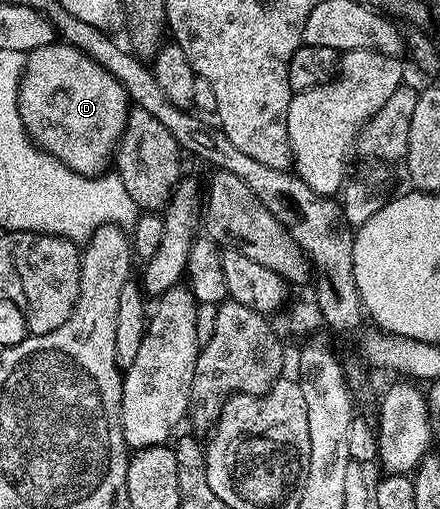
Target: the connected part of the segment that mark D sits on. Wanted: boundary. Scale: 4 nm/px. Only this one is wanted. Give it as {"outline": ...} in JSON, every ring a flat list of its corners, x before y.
{"outline":[[52,43,27,53,23,78,19,80,19,114,27,136,77,175,99,175,112,160,127,122,129,98,125,87,105,67,70,43]]}

